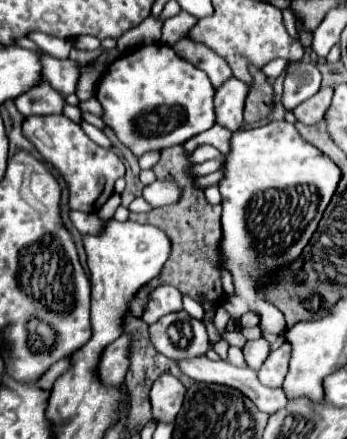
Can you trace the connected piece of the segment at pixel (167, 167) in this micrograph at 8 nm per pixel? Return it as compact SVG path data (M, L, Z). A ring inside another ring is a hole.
M173 146L161 152L161 160L153 166L153 172L157 176L157 180L173 180L179 188L181 188L181 198L177 202L173 202L171 206L161 206L161 208L153 208L151 210L151 220L149 220L149 212L147 214L135 214L131 212L129 218L133 222L141 222L141 224L153 224L157 228L161 228L169 240L171 240L171 254L161 270L159 276L155 276L153 280L149 280L139 292L137 296L133 296L133 300L129 302L129 308L135 316L141 318L141 308L145 306L145 296L149 296L149 292L157 286L157 284L173 284L181 294L189 294L193 298L197 298L199 294L207 296L211 302L217 302L223 294L221 288L221 274L217 270L217 266L221 264L217 260L217 242L221 240L221 206L211 206L203 192L199 192L193 186L193 178L185 172L187 168L187 152L181 146Z

